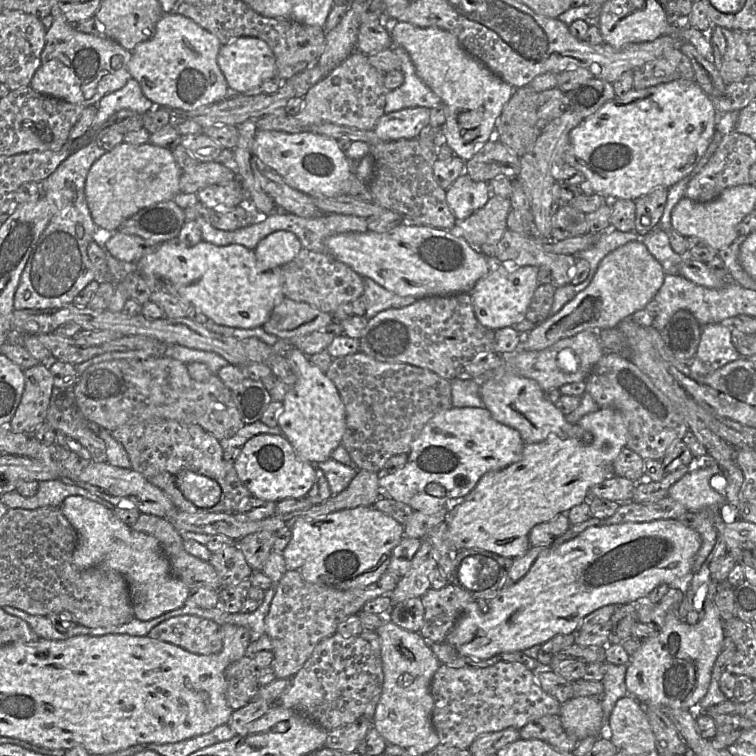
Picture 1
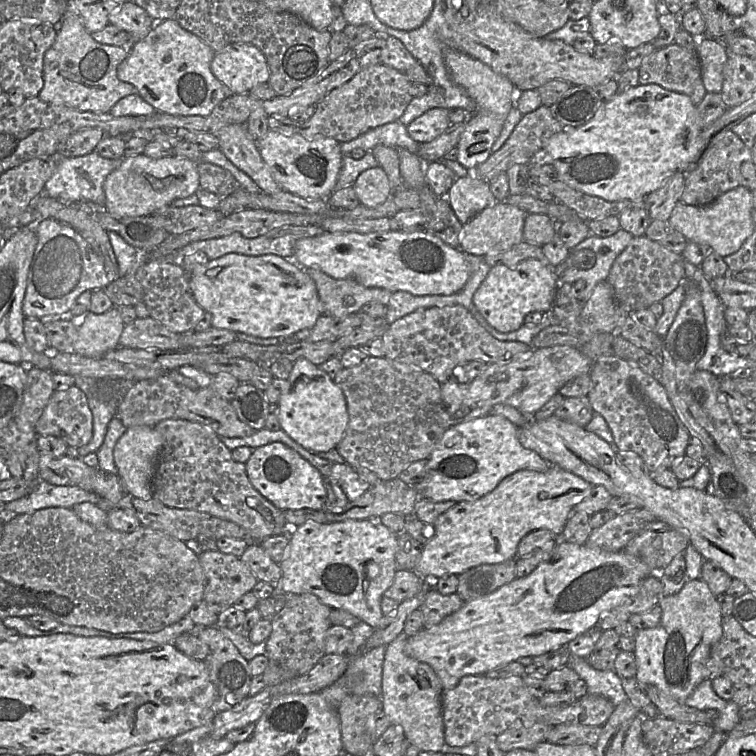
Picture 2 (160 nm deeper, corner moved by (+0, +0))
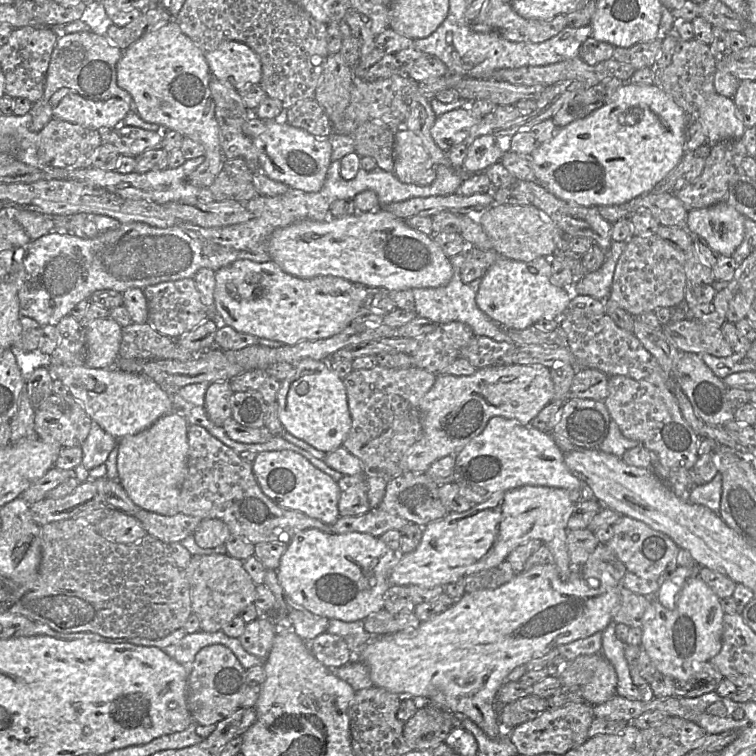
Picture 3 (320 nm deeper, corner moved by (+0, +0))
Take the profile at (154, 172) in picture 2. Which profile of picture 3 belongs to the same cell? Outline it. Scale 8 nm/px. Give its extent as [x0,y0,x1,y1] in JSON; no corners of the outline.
[117,20,225,187]

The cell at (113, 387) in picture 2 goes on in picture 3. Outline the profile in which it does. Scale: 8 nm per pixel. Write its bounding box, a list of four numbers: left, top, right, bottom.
[80,421,116,471]

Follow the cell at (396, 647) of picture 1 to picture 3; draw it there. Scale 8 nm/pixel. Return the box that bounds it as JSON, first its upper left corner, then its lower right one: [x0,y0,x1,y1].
[277,528,400,622]

